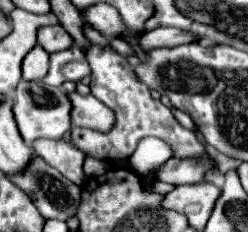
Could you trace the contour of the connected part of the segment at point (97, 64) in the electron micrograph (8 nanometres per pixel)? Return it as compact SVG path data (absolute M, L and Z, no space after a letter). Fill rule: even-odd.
M90 42L84 48L84 54L92 66L92 82L90 82L92 96L96 96L102 104L106 104L116 116L116 122L108 134L90 128L72 128L72 144L84 148L82 152L86 152L86 156L94 156L100 160L126 160L136 150L138 142L146 136L158 136L160 140L166 140L166 144L174 148L176 158L194 156L206 150L194 132L180 126L178 120L172 116L172 112L160 100L154 100L150 96L150 90L136 80L136 74L128 64L128 60L122 54L118 54L110 44L100 46Z

